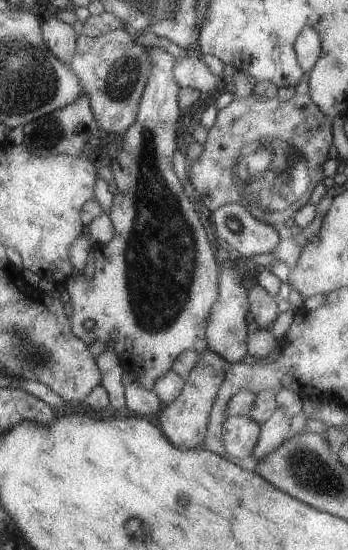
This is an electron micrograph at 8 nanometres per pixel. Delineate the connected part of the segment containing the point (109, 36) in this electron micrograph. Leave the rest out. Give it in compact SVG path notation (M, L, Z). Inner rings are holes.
M115 28L103 35L89 37L81 34L69 63L71 71L80 79L84 93L90 99L99 130L109 135L119 135L136 120L140 99L152 68L148 49L138 44L123 28Z

